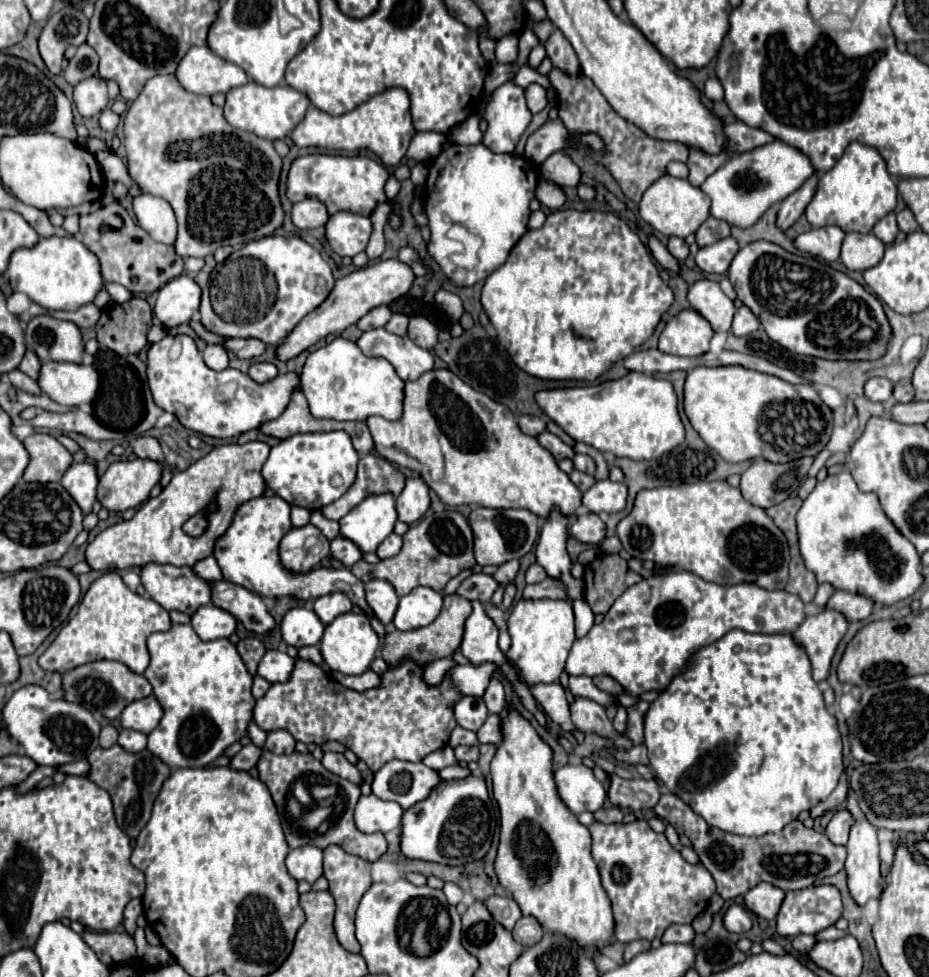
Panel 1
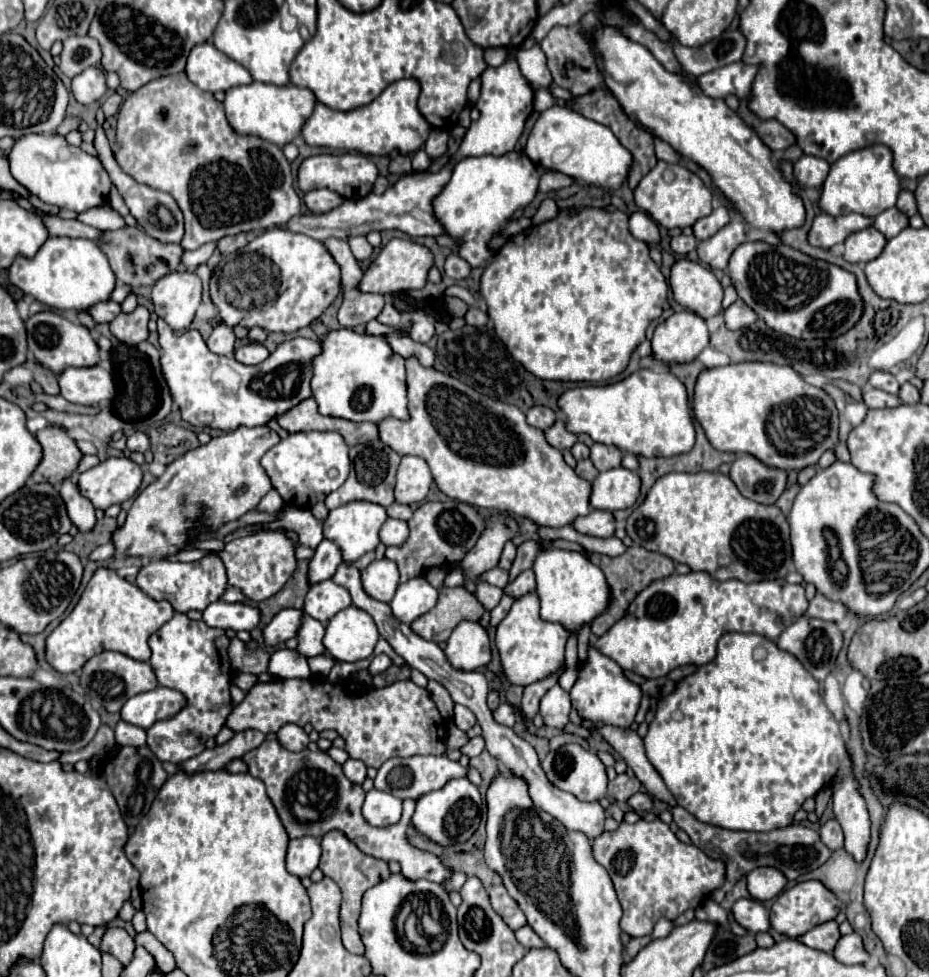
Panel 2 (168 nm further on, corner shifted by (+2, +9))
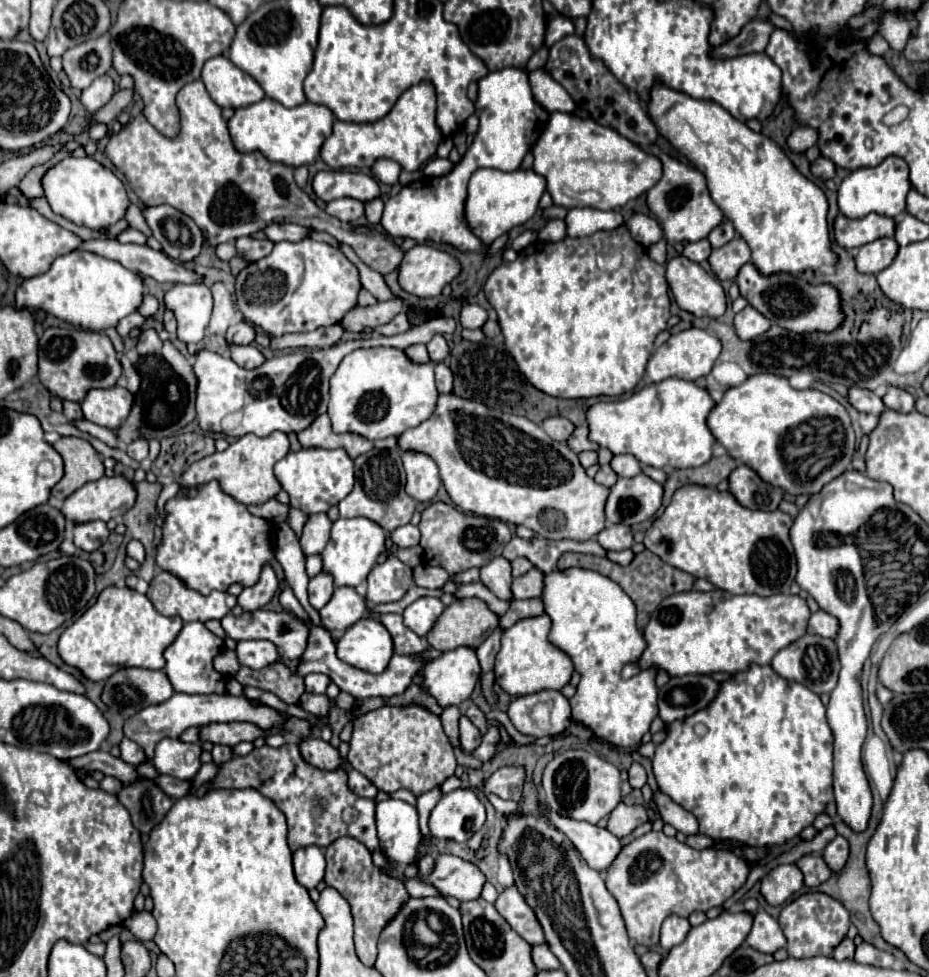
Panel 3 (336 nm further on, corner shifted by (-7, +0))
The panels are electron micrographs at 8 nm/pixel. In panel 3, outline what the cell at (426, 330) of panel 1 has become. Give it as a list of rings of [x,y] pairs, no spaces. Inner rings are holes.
[[[435,334],[429,340],[429,344],[427,344],[427,352],[429,352],[429,356],[431,356],[433,362],[443,362],[447,358],[447,354],[449,354],[449,346],[447,346],[444,336]]]

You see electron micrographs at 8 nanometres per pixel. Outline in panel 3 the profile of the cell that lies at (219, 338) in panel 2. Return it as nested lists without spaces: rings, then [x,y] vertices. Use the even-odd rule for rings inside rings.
[[[247,322],[231,324],[227,330],[227,336],[225,336],[227,344],[235,344],[235,346],[247,346],[253,342],[253,338],[255,338],[255,330]]]

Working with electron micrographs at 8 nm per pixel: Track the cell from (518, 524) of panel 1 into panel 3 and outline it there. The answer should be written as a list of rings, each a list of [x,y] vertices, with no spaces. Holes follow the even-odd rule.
[[[495,558],[481,566],[481,582],[499,598],[511,600],[511,562],[505,558]]]

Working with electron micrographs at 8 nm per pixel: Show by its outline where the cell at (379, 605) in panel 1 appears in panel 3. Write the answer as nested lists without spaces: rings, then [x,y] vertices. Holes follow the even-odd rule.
[[[393,554],[383,562],[383,564],[377,564],[369,576],[367,576],[367,600],[371,604],[383,604],[383,602],[397,602],[405,596],[407,588],[413,584],[413,576],[411,576],[411,570],[401,562],[397,560]]]

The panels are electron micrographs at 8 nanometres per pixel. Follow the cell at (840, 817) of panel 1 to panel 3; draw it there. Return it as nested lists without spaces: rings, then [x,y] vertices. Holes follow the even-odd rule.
[[[835,836],[823,850],[823,858],[833,872],[839,872],[849,858],[849,842],[843,836]]]

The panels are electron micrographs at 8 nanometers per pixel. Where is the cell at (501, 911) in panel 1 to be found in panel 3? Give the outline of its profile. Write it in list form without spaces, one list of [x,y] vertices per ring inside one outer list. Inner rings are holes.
[[[515,886],[503,890],[495,902],[497,912],[509,922],[509,926],[529,944],[543,944],[543,930],[535,918],[535,912],[527,906]]]

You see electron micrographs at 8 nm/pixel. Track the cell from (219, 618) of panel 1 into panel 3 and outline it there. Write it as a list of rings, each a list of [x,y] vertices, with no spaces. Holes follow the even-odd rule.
[[[255,610],[255,612],[243,612],[241,616],[235,614],[227,614],[221,618],[221,626],[225,630],[225,634],[233,640],[271,640],[277,644],[277,648],[281,648],[279,656],[281,658],[301,658],[301,654],[305,652],[307,646],[307,624],[303,624],[295,614],[289,612],[271,612],[271,610]]]

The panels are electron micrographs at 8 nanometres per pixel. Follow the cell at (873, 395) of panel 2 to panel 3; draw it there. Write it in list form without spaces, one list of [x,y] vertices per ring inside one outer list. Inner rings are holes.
[[[849,388],[849,402],[851,402],[859,412],[873,414],[873,416],[881,416],[883,410],[885,410],[883,400],[881,400],[875,392],[865,390],[865,388]]]

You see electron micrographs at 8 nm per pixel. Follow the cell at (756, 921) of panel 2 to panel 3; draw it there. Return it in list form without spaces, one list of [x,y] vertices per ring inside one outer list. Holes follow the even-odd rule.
[[[757,910],[753,914],[753,928],[747,936],[747,944],[759,952],[773,954],[785,946],[785,936],[775,918],[771,918],[765,910]]]

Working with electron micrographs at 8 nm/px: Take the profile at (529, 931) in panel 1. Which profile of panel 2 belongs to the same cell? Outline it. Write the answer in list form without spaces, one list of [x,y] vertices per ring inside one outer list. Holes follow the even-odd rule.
[[[528,925],[516,931],[516,939],[518,939],[526,949],[532,949],[532,947],[542,949],[542,947],[544,947],[544,941],[542,941],[542,939],[532,931],[532,927],[528,927]]]

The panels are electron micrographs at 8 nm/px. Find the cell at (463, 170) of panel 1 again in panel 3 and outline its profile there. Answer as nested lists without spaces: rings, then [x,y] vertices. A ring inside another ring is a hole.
[[[479,168],[469,180],[467,200],[465,200],[465,220],[477,238],[481,238],[483,242],[493,242],[501,234],[509,232],[513,226],[531,220],[539,208],[543,192],[545,192],[545,180],[533,170],[501,172],[493,168]]]

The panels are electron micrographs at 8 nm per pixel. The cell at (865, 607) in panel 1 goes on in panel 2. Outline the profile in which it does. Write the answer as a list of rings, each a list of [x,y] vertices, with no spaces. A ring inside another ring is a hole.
[[[816,593],[816,597],[810,601],[806,617],[810,619],[822,619],[822,621],[832,621],[832,623],[840,623],[844,617],[848,615],[848,609],[842,603],[830,601],[824,595]]]

